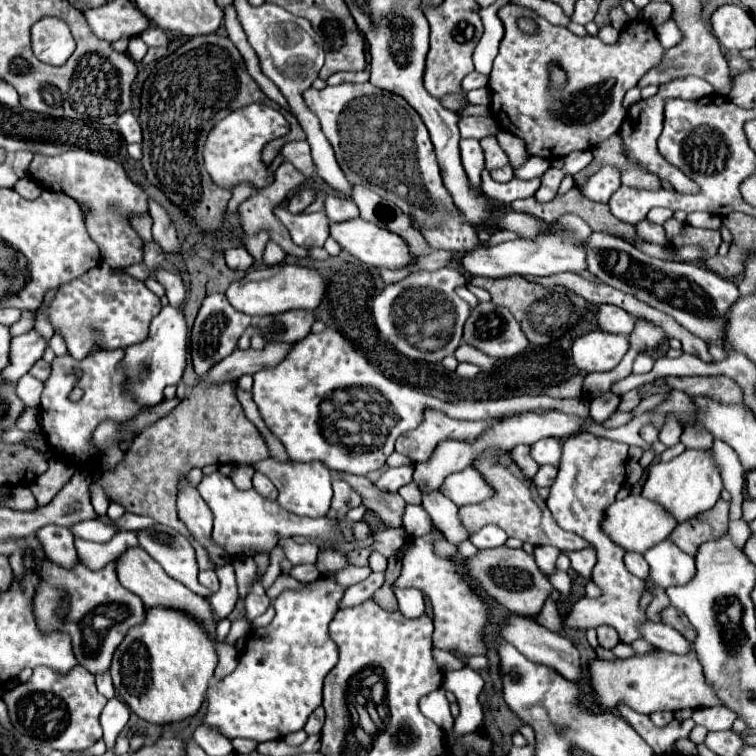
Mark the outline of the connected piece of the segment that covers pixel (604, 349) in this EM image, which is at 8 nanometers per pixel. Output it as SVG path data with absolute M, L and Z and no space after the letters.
M591 331L575 339L573 343L573 363L577 369L611 371L619 365L629 349L629 339L625 335L615 335L607 331Z

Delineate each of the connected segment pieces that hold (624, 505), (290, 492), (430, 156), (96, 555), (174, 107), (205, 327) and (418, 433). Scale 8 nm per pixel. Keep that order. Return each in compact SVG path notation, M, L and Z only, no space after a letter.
M629 495L621 501L615 501L613 505L605 509L601 519L601 529L613 543L617 543L617 547L623 547L625 551L637 551L637 553L645 553L649 547L667 539L675 525L677 525L675 519L669 517L661 509L661 505L651 503L649 499L643 499L641 495Z
M265 459L253 465L257 471L261 471L263 475L267 475L277 491L279 491L279 505L285 507L289 513L293 515L301 515L301 517L325 517L329 511L329 503L331 503L331 471L325 467L325 463L321 461L309 461L309 463L293 463L293 461L277 461L277 459Z
M343 83L323 91L307 89L303 101L317 115L351 185L369 187L401 207L435 249L465 253L481 245L473 225L457 215L455 203L443 187L427 127L405 99L371 83Z
M121 531L107 543L93 543L93 541L75 539L79 561L89 569L105 567L107 563L117 559L117 555L121 555L125 549L129 549L133 545L137 545L135 531Z
M201 35L189 39L175 53L157 61L147 77L141 93L141 129L143 129L143 167L147 179L159 187L175 205L189 211L201 229L213 231L221 227L221 217L231 199L231 191L217 187L203 167L203 149L207 133L231 109L263 103L281 111L291 129L281 137L283 143L305 139L295 117L265 97L253 77L247 73L245 61L237 47L223 35Z
M209 295L209 297L205 297L205 301L203 301L203 305L199 309L199 315L195 319L193 331L191 331L191 357L193 357L195 373L199 377L205 375L213 363L221 361L229 353L233 353L235 347L237 347L237 341L243 335L243 331L247 329L247 325L251 325L251 317L237 311L225 299L225 295Z
M425 409L423 423L413 431L401 435L395 443L395 451L411 457L415 463L427 461L441 439L453 437L463 441L473 441L485 427L489 427L495 419L489 421L457 421L447 417L443 411Z

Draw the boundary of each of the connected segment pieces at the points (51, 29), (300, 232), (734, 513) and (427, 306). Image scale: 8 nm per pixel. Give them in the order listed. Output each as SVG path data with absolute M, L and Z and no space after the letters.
M43 17L31 27L31 45L39 61L49 65L63 65L73 53L73 39L69 25L57 17Z
M277 207L275 215L287 227L293 243L301 247L323 247L325 239L329 237L329 219L325 211L313 215L293 215L287 209Z
M723 441L713 443L713 461L723 479L723 487L731 493L730 520L742 517L743 485L745 485L745 469L741 467L735 451Z
M443 267L433 273L419 271L403 281L385 285L373 301L373 319L379 335L409 359L441 363L443 357L453 355L459 347L463 323L471 311L471 307L455 293L455 287L465 283L465 277L457 269Z

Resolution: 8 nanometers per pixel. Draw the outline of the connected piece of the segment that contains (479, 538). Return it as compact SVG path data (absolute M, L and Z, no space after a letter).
M485 525L481 527L477 533L473 533L469 537L469 541L477 547L477 549L493 549L493 547L501 547L507 541L507 535L501 527L497 525Z

